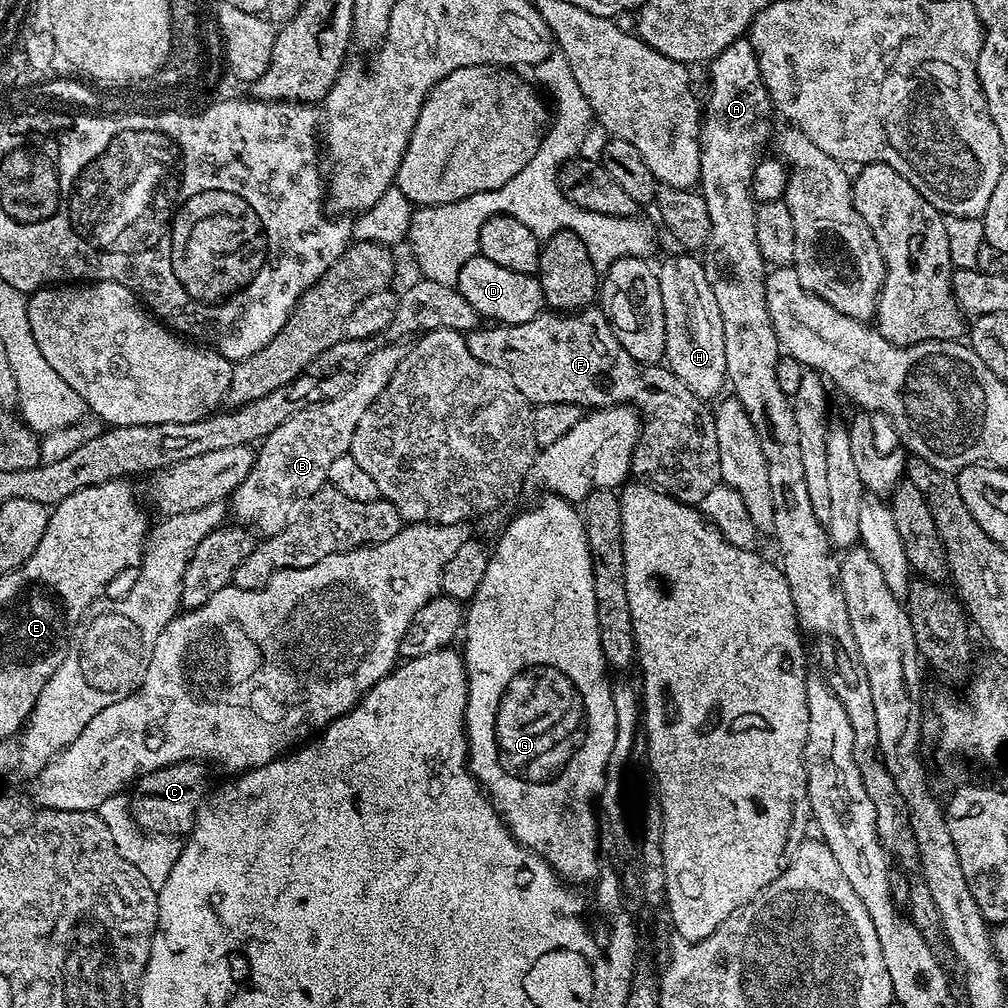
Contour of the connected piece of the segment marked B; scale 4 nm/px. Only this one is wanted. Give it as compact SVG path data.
M388 342L377 352L368 353L359 365L354 383L342 394L338 394L338 398L330 398L321 404L306 406L306 410L298 410L298 414L286 418L286 422L282 422L282 426L278 426L278 430L274 430L264 439L256 452L256 464L230 497L230 512L231 515L233 512L240 519L237 521L251 522L257 533L264 532L260 534L269 537L278 534L287 524L292 523L293 520L299 520L301 516L305 515L308 499L319 488L328 484L330 465L337 458L349 455L351 438L354 437L354 430L357 429L362 414L370 410L371 403L382 394L382 390L386 389L391 376L403 362L406 352L404 348L400 349L400 347L399 343Z

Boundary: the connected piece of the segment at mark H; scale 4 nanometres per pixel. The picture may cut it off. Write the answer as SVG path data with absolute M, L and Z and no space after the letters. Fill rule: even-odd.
M680 254L672 256L664 265L659 265L658 275L662 290L662 310L666 314L666 350L664 360L672 373L701 400L711 401L711 396L719 397L720 391L726 388L728 371L726 370L726 338L722 330L722 314L718 314L718 302L714 298L712 280L708 272L695 260L695 255Z

